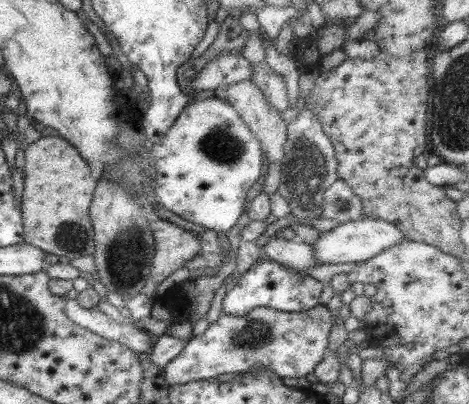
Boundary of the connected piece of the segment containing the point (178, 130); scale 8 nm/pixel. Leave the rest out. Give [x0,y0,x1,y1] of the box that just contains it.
[148,96,265,233]

